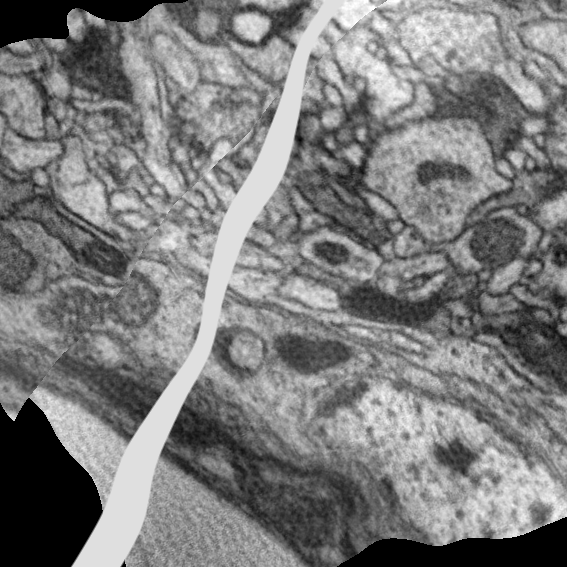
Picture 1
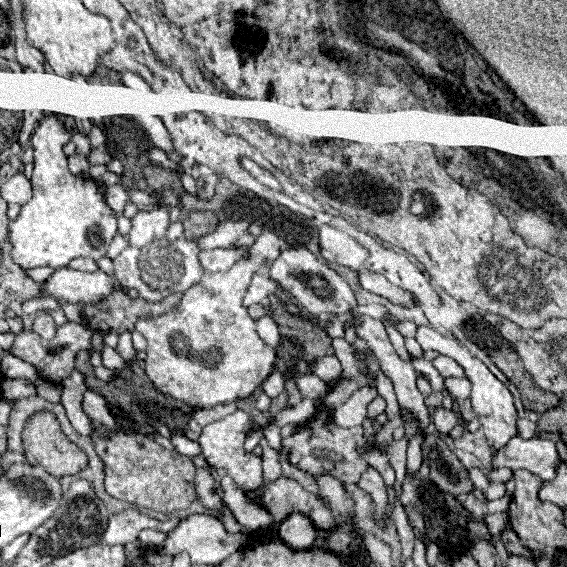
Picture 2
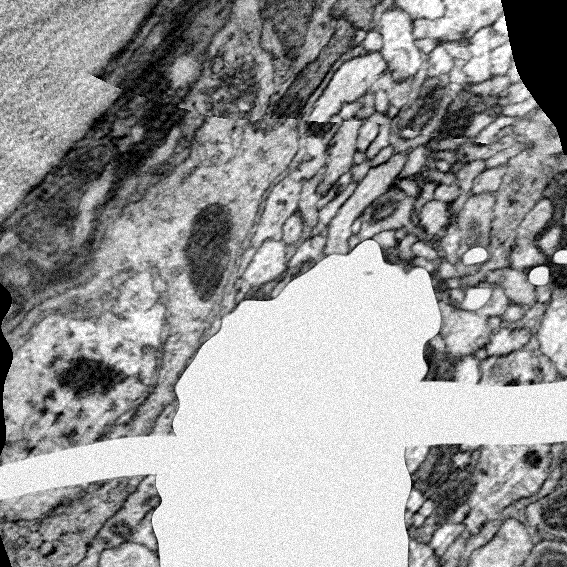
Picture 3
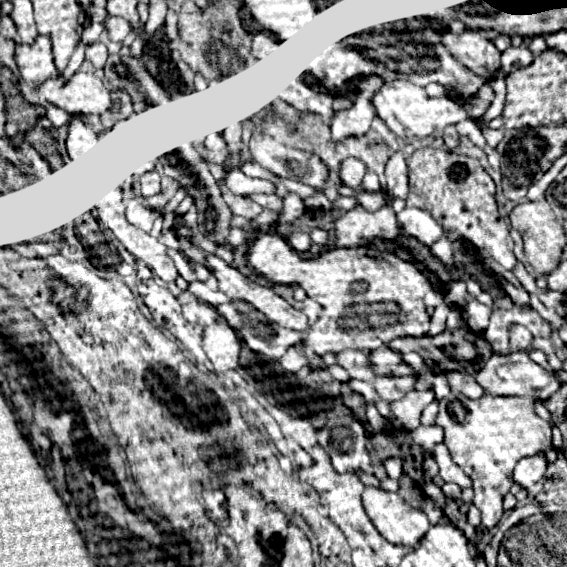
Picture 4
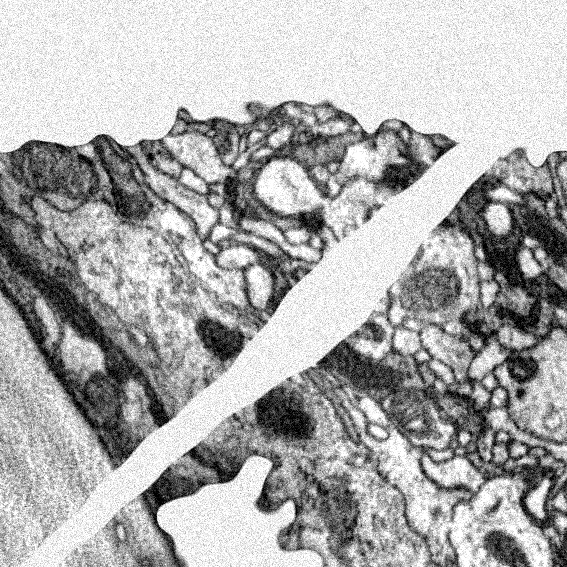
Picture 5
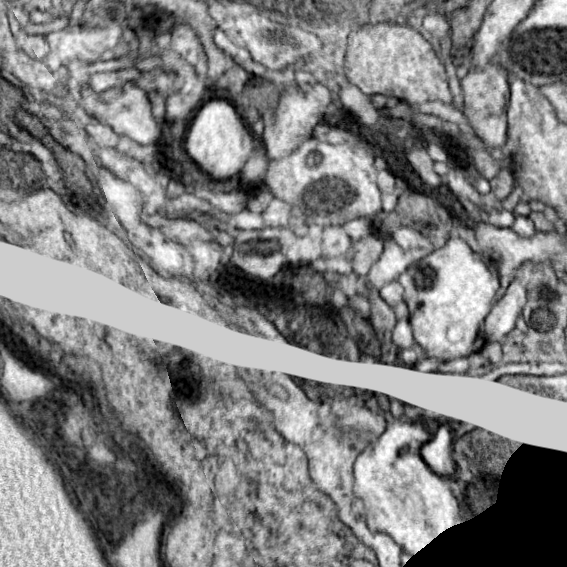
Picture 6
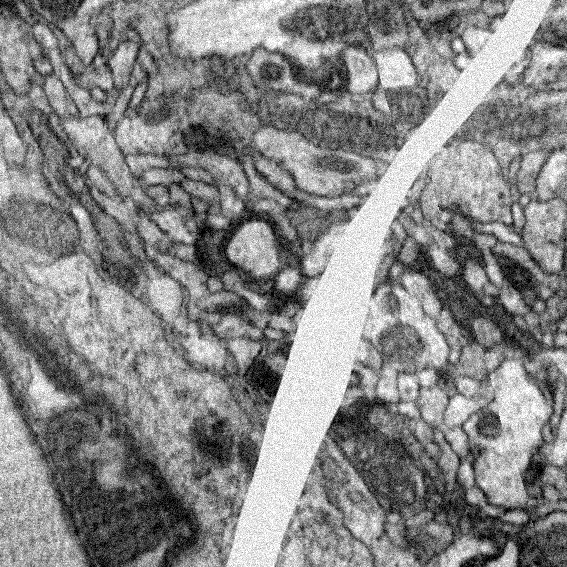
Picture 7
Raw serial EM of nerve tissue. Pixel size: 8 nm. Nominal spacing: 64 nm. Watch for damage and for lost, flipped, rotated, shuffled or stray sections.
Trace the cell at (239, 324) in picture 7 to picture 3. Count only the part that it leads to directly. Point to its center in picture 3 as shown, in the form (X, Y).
(292, 228)

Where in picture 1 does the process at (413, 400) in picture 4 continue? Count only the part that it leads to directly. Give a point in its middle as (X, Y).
(502, 278)

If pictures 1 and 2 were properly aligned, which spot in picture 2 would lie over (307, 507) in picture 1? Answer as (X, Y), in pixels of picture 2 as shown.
(403, 18)

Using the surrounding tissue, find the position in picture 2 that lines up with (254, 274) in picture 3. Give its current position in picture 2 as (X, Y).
(327, 231)

